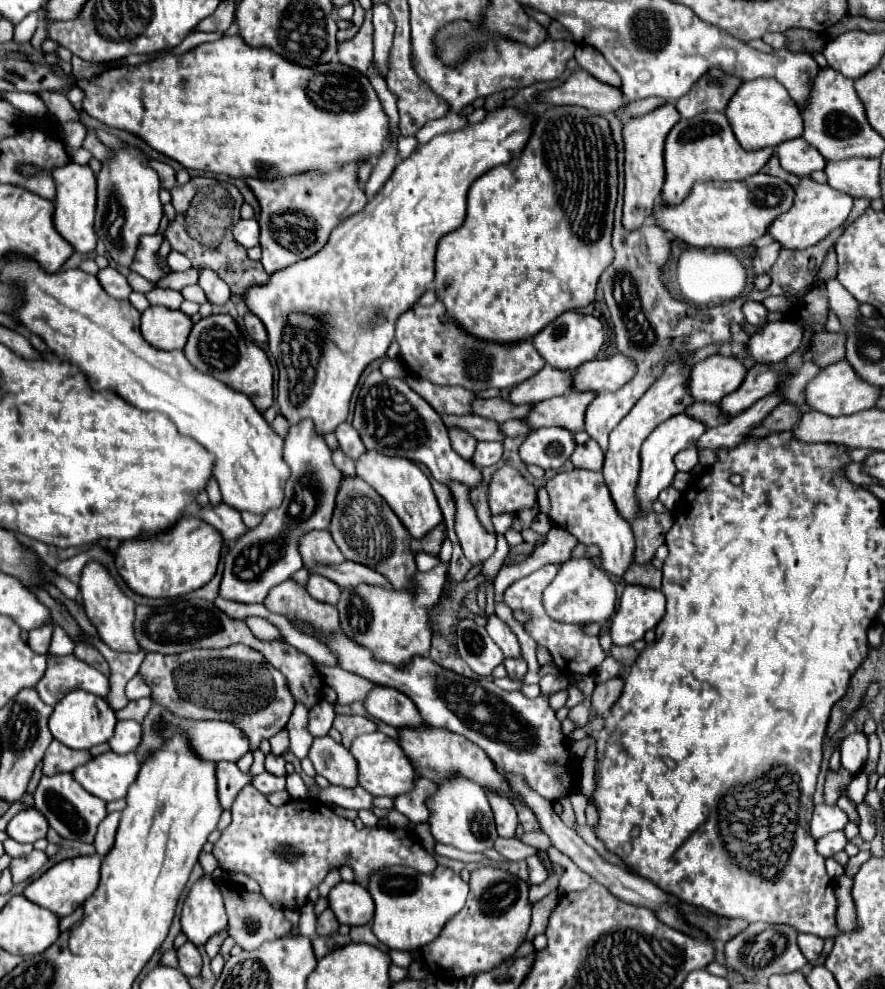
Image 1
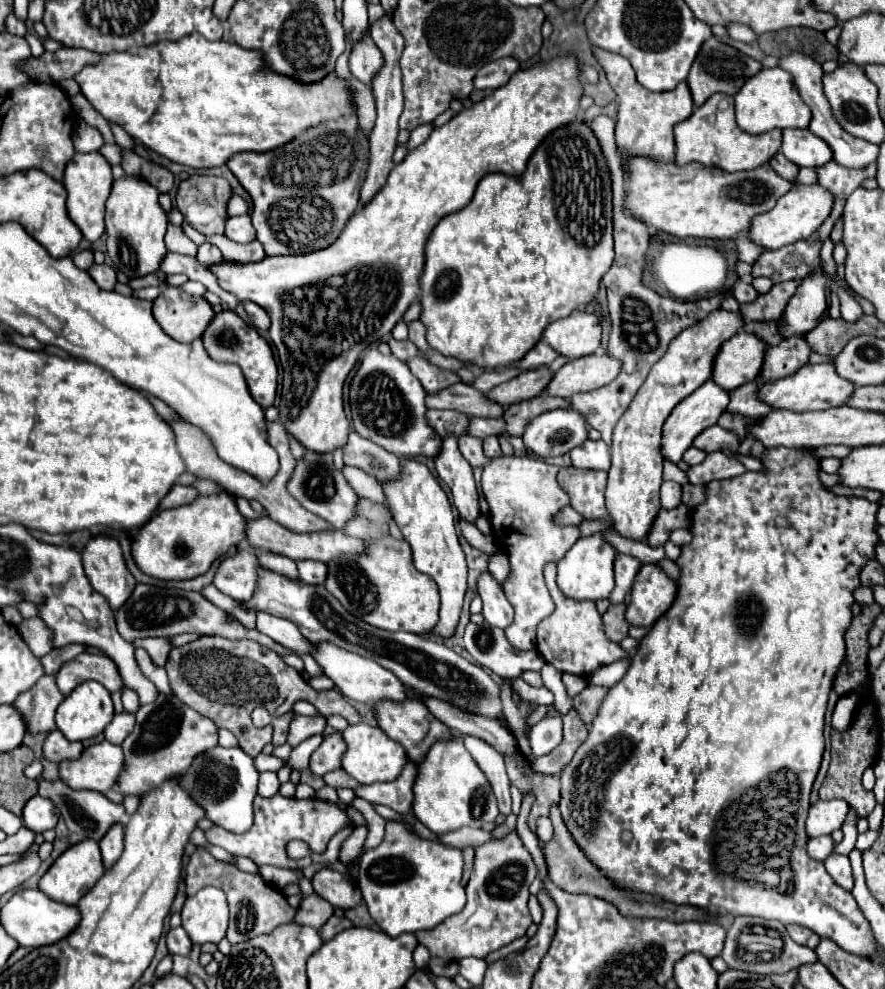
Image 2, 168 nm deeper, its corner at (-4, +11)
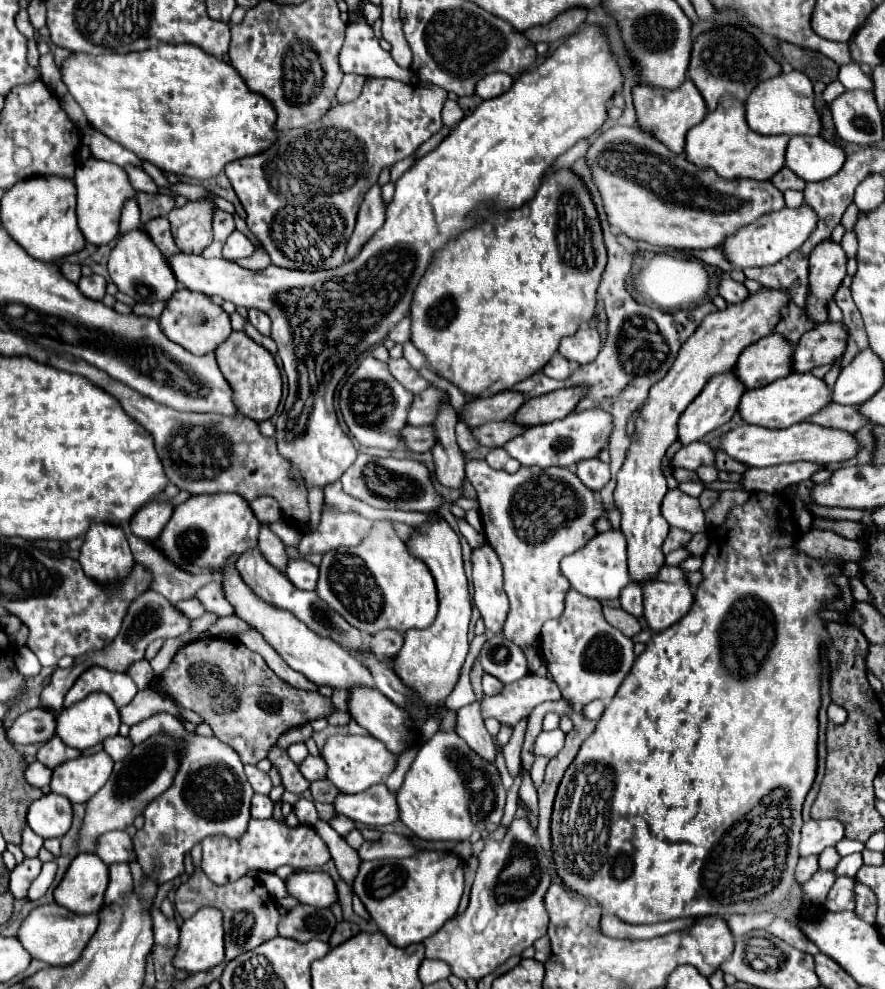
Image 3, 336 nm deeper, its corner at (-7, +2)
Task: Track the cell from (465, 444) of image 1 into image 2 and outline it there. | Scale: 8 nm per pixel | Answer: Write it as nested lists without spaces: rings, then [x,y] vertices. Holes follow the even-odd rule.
[[[463,434],[459,438],[459,448],[471,466],[481,466],[481,490],[491,510],[491,526],[497,538],[499,550],[509,558],[509,578],[503,584],[507,600],[515,608],[515,618],[509,628],[505,628],[507,640],[517,650],[535,648],[537,624],[555,610],[555,604],[545,586],[543,568],[549,562],[557,562],[565,556],[575,540],[579,540],[579,526],[557,526],[555,514],[569,506],[569,494],[557,482],[559,466],[547,464],[543,460],[533,460],[535,456],[501,456],[491,460],[483,454],[481,440]]]

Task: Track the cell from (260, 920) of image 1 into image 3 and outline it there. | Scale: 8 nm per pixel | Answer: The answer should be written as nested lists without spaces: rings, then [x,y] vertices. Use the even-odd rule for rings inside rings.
[[[194,867],[190,879],[178,887],[174,905],[182,919],[192,917],[204,905],[214,905],[214,907],[222,909],[224,929],[226,929],[226,937],[224,937],[226,961],[232,961],[234,957],[256,949],[264,941],[278,937],[278,923],[282,919],[276,899],[266,891],[266,887],[258,879],[244,875],[234,883],[216,885],[206,877],[206,873],[200,867]]]

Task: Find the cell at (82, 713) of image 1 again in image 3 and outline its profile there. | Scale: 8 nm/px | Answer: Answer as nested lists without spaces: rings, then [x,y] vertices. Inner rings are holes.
[[[90,693],[76,705],[62,709],[56,717],[56,735],[60,735],[68,747],[74,747],[80,751],[94,747],[96,743],[102,743],[106,737],[118,735],[118,727],[120,727],[118,709],[106,693]]]

